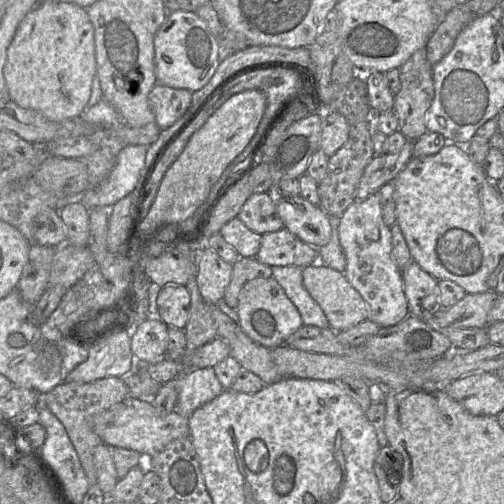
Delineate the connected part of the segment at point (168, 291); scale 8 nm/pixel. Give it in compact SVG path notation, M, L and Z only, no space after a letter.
M168 284L156 297L157 317L168 327L184 329L189 318L191 296L186 285Z

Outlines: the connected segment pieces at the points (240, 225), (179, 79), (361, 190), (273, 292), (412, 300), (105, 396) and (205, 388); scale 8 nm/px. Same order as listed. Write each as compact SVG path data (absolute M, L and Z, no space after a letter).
M238 216L226 223L219 234L238 252L240 257L257 256L262 235L250 230Z
M169 11L165 22L155 35L154 48L157 81L172 88L183 88L192 92L202 89L211 80L220 64L218 39L211 33L207 23L193 11Z
M407 140L397 152L375 155L361 176L357 189L357 199L364 199L379 191L386 182L393 181L413 157L414 142L415 140Z
M274 277L255 278L240 291L237 313L242 330L255 342L267 348L285 344L302 325L301 314Z
M412 261L402 269L404 293L410 314L423 320L432 318L441 308L438 280Z
M114 376L88 383L64 382L51 391L38 395L36 407L50 410L65 427L85 471L89 486L97 484L94 451L103 443L94 431L94 418L127 397L129 397L129 391L124 378Z
M213 367L180 373L179 388L175 412L186 418L189 418L195 410L212 401L225 390Z

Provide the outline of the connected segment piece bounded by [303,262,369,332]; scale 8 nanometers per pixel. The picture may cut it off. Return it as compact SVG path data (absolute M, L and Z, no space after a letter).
M317 262L303 267L303 284L324 311L330 328L334 331L343 331L369 318L368 303L348 281L344 272Z

